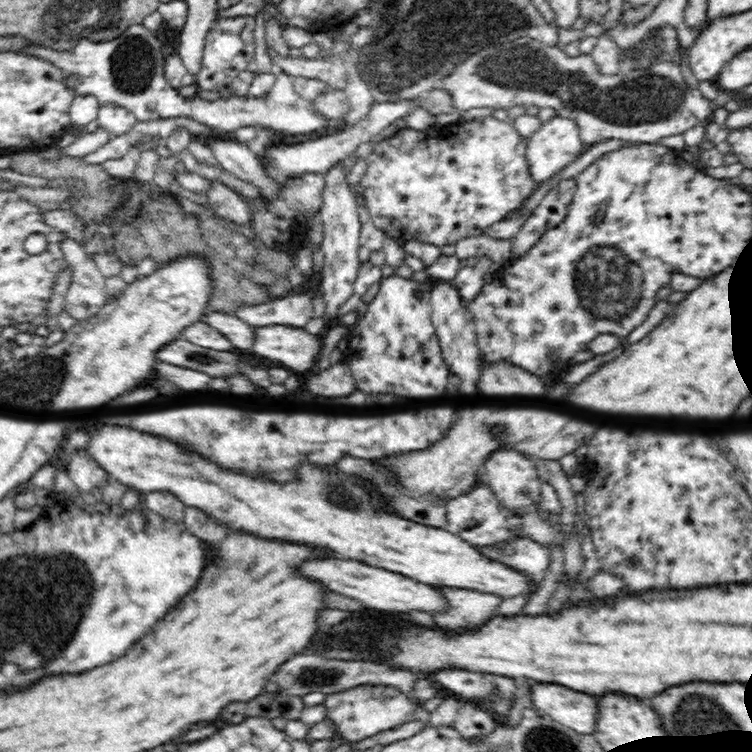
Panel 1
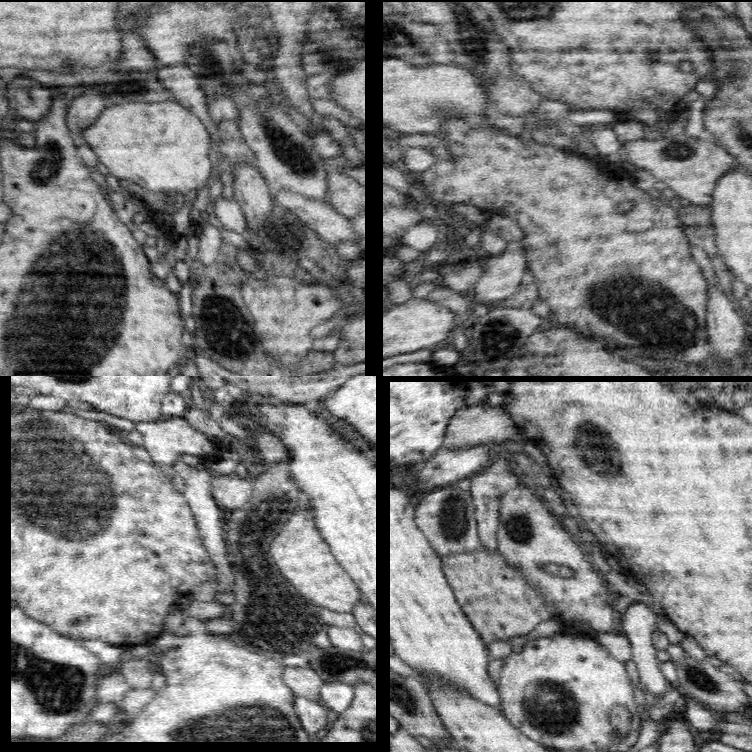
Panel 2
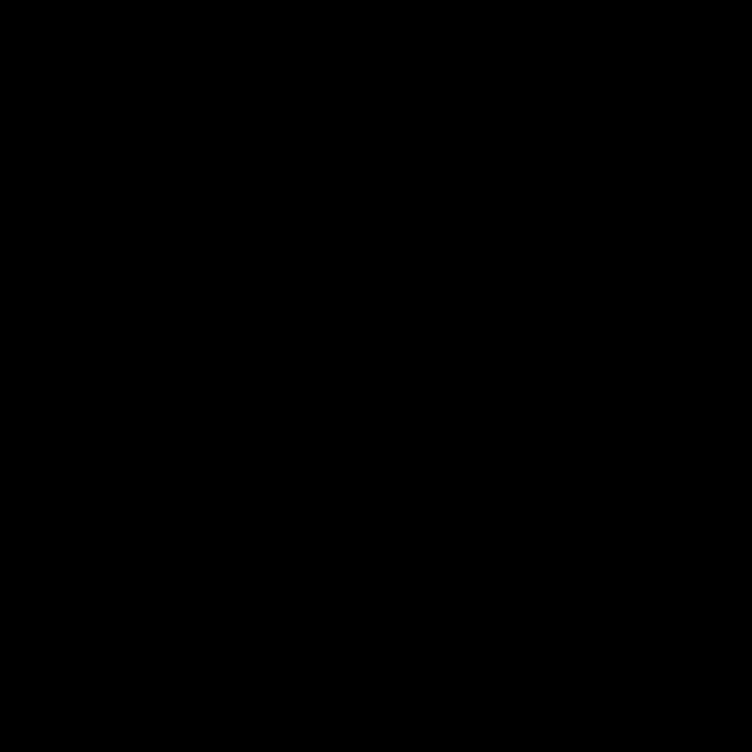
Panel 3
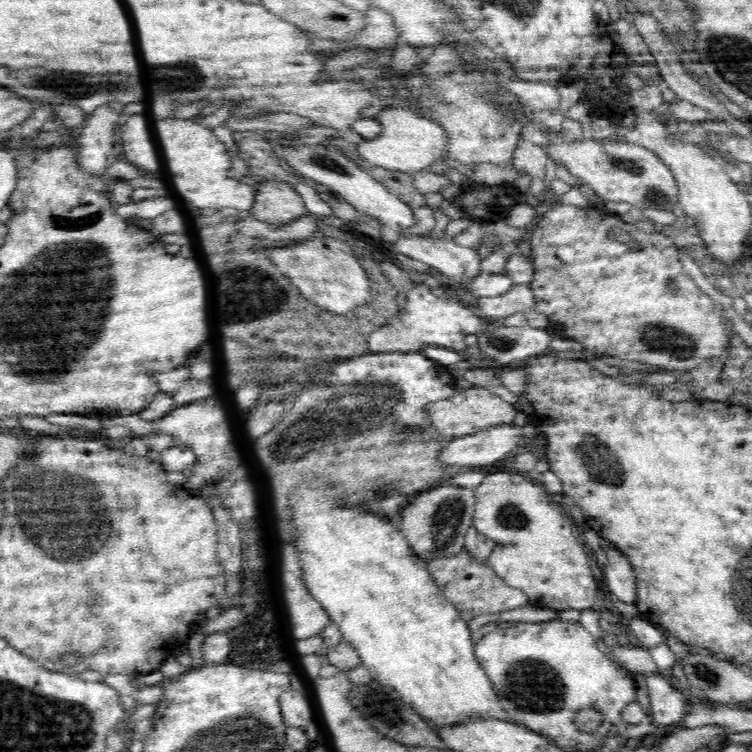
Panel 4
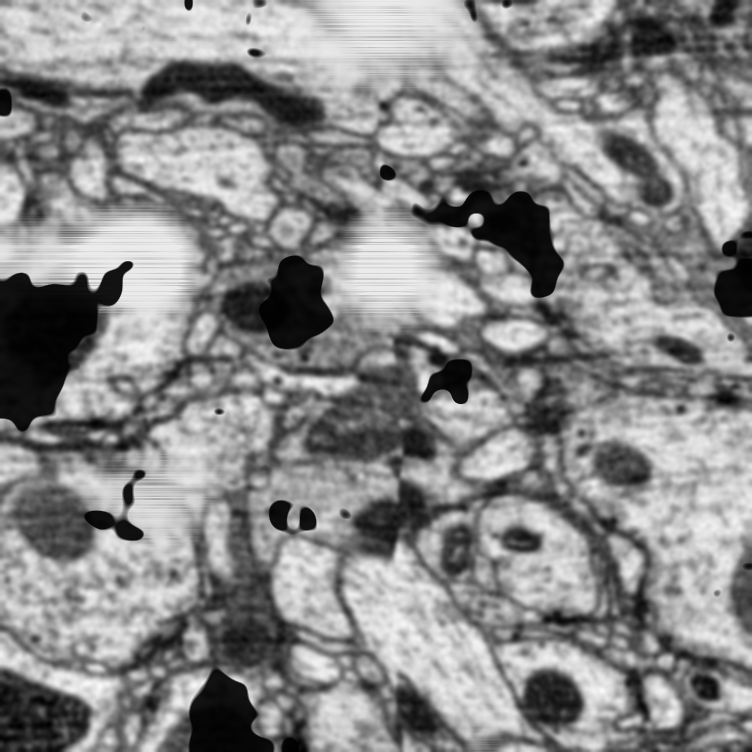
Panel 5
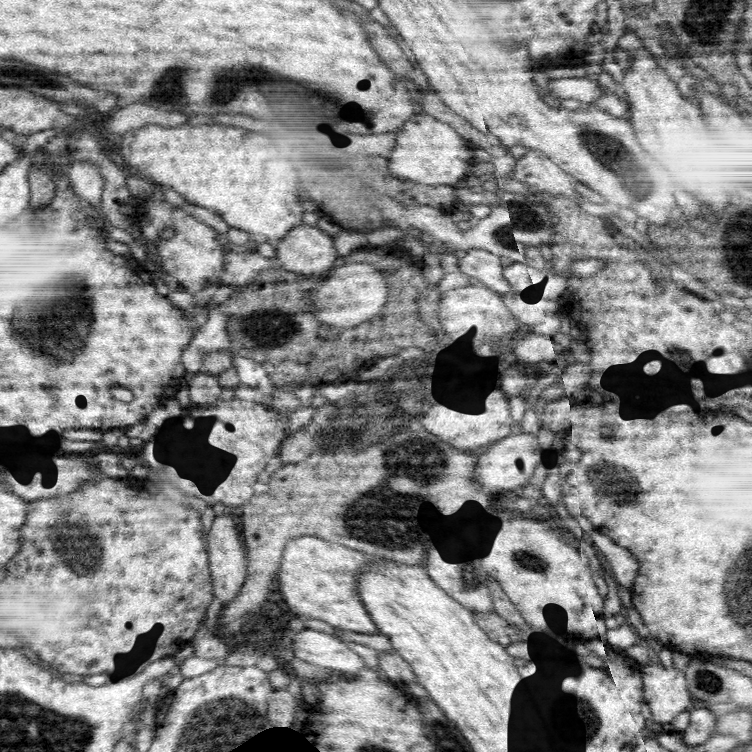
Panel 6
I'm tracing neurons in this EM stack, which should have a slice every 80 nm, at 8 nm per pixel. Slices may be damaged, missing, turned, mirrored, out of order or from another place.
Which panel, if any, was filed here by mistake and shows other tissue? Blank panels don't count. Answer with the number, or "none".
1

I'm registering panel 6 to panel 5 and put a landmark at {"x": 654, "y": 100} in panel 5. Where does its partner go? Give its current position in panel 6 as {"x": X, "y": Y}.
{"x": 634, "y": 104}

